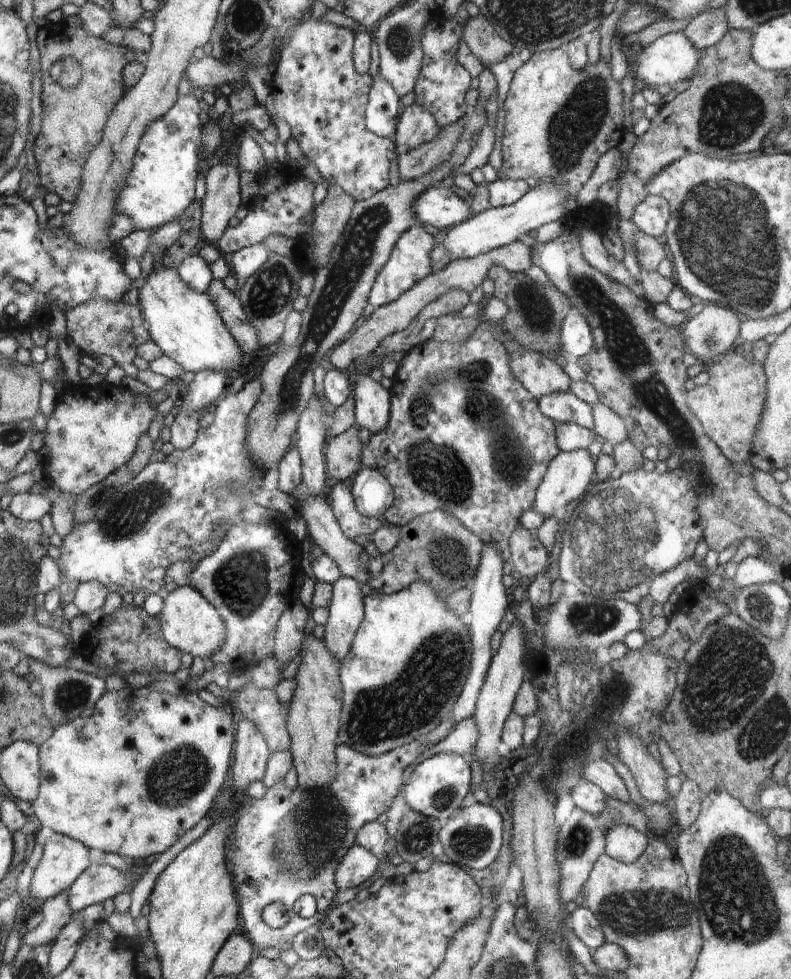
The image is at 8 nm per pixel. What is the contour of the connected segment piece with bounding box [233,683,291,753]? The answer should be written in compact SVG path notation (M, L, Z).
M248 683L235 692L233 701L235 713L243 713L264 735L270 753L290 750L290 703L281 701L274 689L259 688Z

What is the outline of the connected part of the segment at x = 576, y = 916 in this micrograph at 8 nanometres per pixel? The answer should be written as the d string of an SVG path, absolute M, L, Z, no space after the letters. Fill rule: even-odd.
M579 907L573 913L568 914L565 922L573 928L580 940L592 952L606 943L599 922L596 920L594 913L588 908Z

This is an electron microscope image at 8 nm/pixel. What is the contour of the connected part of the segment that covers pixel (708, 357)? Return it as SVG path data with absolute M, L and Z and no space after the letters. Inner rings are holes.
M708 304L682 328L685 346L704 365L734 348L741 317L724 305Z

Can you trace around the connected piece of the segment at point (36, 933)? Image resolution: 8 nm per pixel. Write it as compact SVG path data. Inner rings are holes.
M64 890L51 899L46 899L40 911L44 915L42 923L35 930L21 936L22 945L37 947L46 943L53 944L61 928L69 922L73 913L69 905L68 891Z

